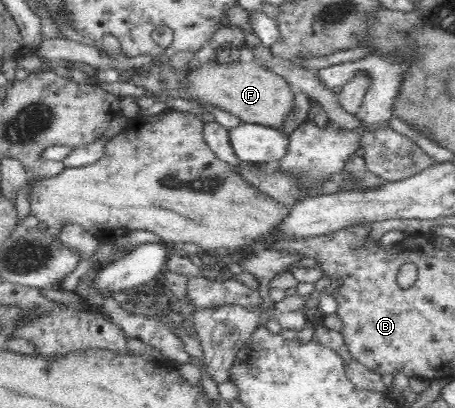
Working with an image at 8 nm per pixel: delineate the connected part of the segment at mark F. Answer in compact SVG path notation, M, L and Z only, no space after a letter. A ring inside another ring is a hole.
M206 62L202 64L200 70L196 70L190 76L190 82L186 82L186 70L176 70L172 72L172 68L152 68L152 74L148 78L138 78L138 76L127 76L134 78L136 86L142 86L146 90L150 90L152 94L158 96L174 96L178 98L189 98L190 101L200 101L206 105L218 105L219 109L225 110L227 113L239 117L243 123L260 123L265 127L274 127L274 129L284 132L284 124L287 118L292 115L294 108L295 89L279 74L268 68L262 68L262 64L256 66L251 62L236 62L236 64L214 64L214 62Z

